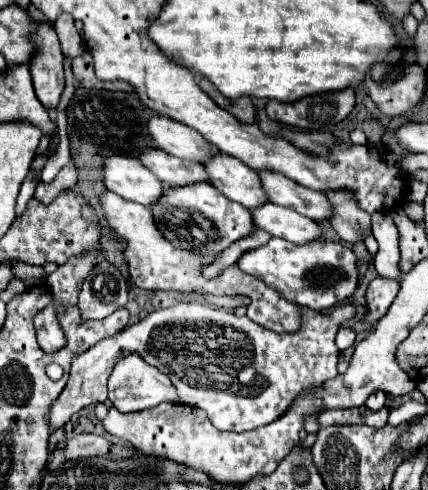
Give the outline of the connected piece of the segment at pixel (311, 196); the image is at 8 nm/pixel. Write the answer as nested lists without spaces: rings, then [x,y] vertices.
[[[258,172],[262,188],[266,192],[266,198],[272,204],[280,204],[286,208],[296,210],[302,216],[308,216],[312,220],[328,220],[330,218],[330,204],[322,192],[302,188],[302,184],[296,184],[288,176],[280,172]]]

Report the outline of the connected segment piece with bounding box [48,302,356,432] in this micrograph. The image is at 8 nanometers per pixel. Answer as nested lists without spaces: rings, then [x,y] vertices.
[[[186,302],[186,304],[166,308],[166,310],[156,310],[156,312],[148,314],[144,320],[140,320],[138,324],[124,328],[116,336],[102,340],[100,344],[96,344],[84,352],[78,352],[72,358],[68,384],[64,386],[58,400],[50,406],[48,426],[52,430],[58,430],[72,418],[72,414],[80,412],[82,408],[86,408],[90,404],[104,402],[108,396],[106,380],[108,380],[114,364],[128,352],[136,352],[148,364],[156,366],[160,372],[164,372],[170,378],[170,382],[174,384],[174,388],[178,392],[178,398],[184,404],[202,408],[216,428],[232,430],[232,432],[254,430],[254,428],[270,424],[272,420],[282,416],[300,390],[310,388],[310,386],[320,386],[324,380],[330,380],[338,374],[336,364],[338,364],[340,350],[338,350],[334,338],[343,321],[352,318],[354,312],[356,310],[352,304],[342,304],[328,314],[316,312],[308,306],[300,306],[300,328],[290,334],[276,334],[276,332],[268,332],[266,328],[260,328],[260,324],[252,322],[248,316],[240,318],[232,310],[214,310],[214,308],[196,304],[196,302],[192,302],[192,304]]]

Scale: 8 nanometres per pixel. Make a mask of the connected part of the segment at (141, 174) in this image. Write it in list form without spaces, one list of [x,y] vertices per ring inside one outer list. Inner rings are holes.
[[[112,154],[104,158],[102,164],[104,184],[110,192],[122,196],[124,200],[132,200],[144,206],[150,206],[160,192],[164,192],[164,184],[148,172],[136,158]]]

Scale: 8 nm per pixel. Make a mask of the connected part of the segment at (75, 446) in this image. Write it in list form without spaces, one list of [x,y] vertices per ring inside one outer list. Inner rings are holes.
[[[76,434],[68,438],[62,446],[60,452],[64,458],[90,458],[90,456],[104,456],[110,450],[110,442],[104,436],[98,434]]]

